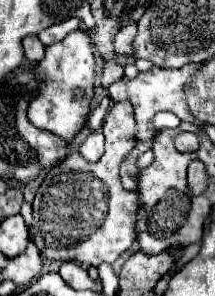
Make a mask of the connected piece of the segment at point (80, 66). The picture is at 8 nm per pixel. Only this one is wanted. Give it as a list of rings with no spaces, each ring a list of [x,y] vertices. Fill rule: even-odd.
[[[73,30],[67,38],[63,38],[57,44],[51,44],[45,48],[45,58],[37,64],[37,74],[47,80],[47,86],[43,92],[29,102],[27,116],[29,120],[41,128],[49,130],[65,140],[73,140],[77,132],[85,126],[89,106],[93,100],[93,74],[95,74],[95,60],[93,60],[93,44],[89,40],[89,34],[85,30]],[[83,88],[85,98],[77,100],[75,90]]]

